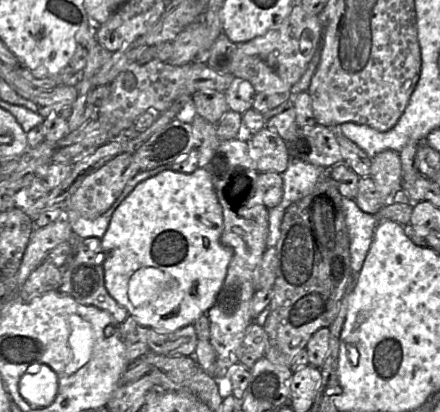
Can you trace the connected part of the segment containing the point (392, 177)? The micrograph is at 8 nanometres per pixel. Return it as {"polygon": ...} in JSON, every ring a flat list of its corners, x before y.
{"polygon":[[384,150,372,158,370,177,381,194,385,205,393,204,393,198,402,189,402,168,398,152]]}

